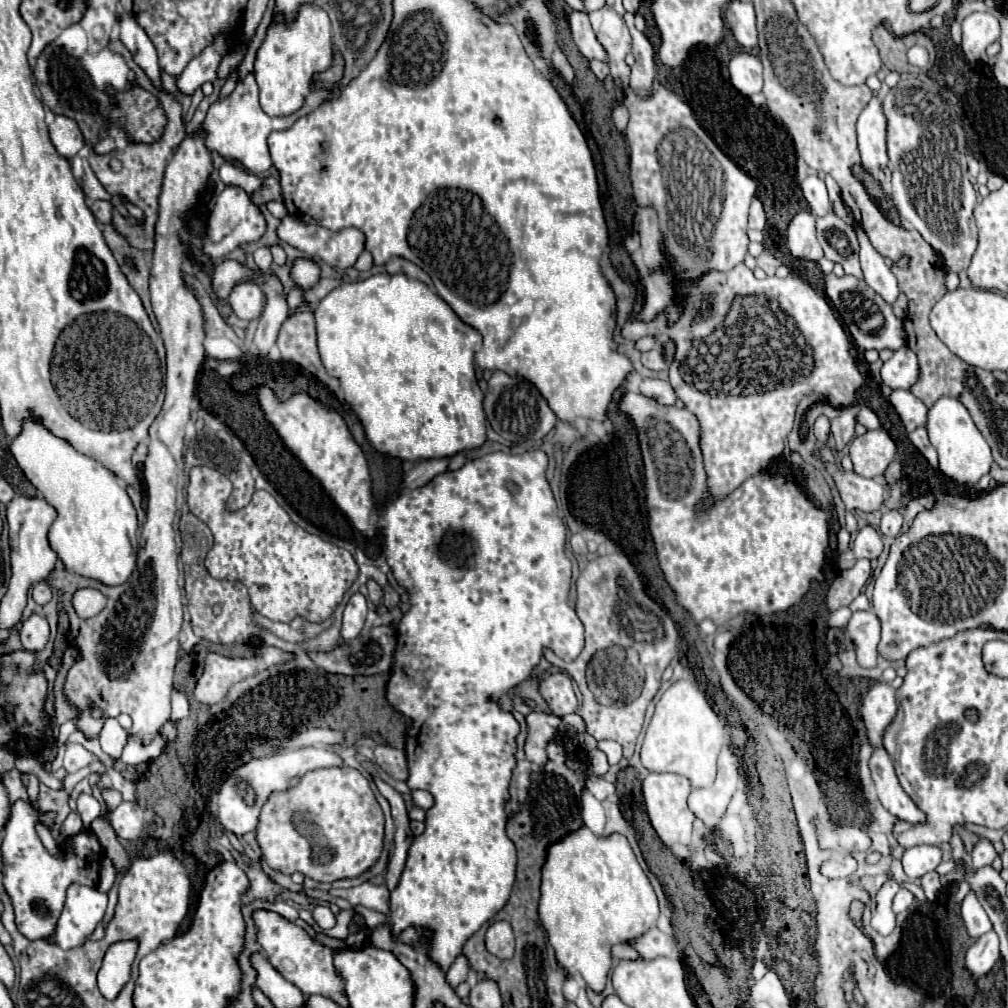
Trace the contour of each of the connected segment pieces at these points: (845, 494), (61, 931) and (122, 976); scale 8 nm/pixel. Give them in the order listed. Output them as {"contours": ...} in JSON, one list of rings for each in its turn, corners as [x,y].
{"contours":[[[[823,460],[823,464],[849,512],[873,512],[883,506],[885,490],[877,480],[857,476],[855,472],[845,472],[827,460]]],[[[71,884],[67,890],[67,902],[57,924],[55,942],[65,950],[79,948],[91,938],[95,928],[105,916],[107,894],[97,888]]],[[[135,940],[117,942],[107,950],[107,954],[103,958],[103,966],[101,966],[99,976],[97,976],[99,988],[101,988],[105,998],[113,1000],[121,992],[125,982],[129,980],[135,952],[137,952]]]]}

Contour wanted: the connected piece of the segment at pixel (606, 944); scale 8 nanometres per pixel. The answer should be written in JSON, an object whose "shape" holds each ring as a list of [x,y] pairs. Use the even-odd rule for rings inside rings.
{"shape":[[[583,826],[549,846],[541,880],[539,918],[567,976],[579,974],[587,988],[597,994],[603,992],[615,962],[611,948],[615,944],[633,944],[637,936],[655,926],[657,916],[657,896],[625,836],[597,838]]]}

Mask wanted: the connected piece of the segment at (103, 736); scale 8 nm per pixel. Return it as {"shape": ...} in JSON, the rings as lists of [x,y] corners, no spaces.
{"shape":[[[109,718],[99,734],[99,742],[101,742],[101,750],[113,758],[113,760],[119,760],[121,758],[121,752],[127,744],[127,730],[119,726],[119,722],[115,718]]]}

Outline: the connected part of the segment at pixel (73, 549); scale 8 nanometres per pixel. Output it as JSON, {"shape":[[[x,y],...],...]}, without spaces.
{"shape":[[[25,420],[23,432],[11,442],[11,454],[15,456],[25,478],[37,488],[39,496],[57,510],[57,520],[49,528],[47,540],[57,558],[65,564],[65,568],[75,574],[101,580],[107,586],[123,584],[135,570],[139,544],[137,544],[137,514],[119,478],[111,470],[107,470],[101,462],[77,452],[71,444],[53,436],[47,428],[43,428],[35,420]]]}

